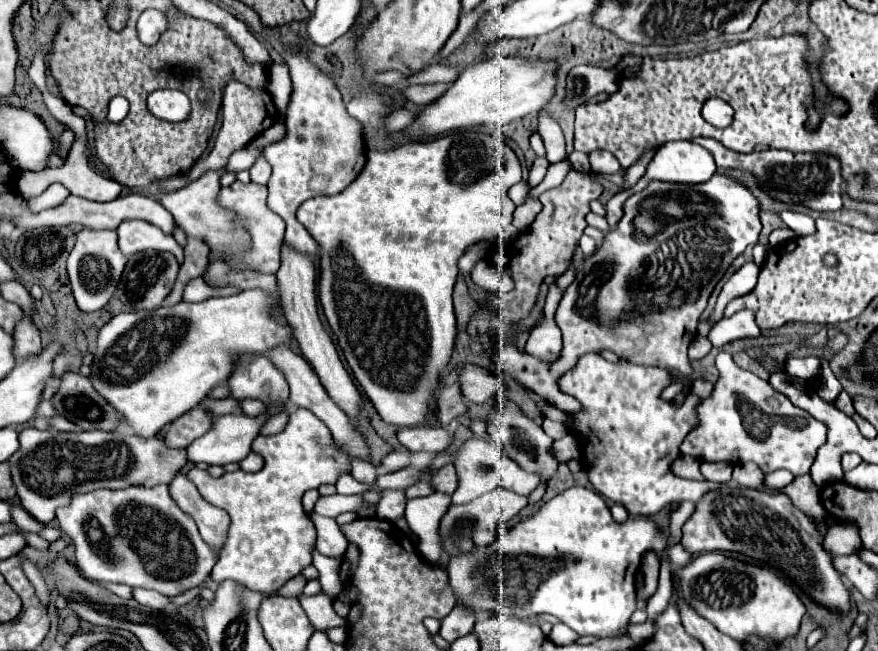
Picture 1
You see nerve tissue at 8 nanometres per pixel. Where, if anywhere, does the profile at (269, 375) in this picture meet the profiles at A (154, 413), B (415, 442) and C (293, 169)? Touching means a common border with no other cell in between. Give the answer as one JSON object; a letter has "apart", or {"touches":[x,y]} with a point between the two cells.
{"A":{"touches":[237,359]},"B":"apart","C":"apart"}

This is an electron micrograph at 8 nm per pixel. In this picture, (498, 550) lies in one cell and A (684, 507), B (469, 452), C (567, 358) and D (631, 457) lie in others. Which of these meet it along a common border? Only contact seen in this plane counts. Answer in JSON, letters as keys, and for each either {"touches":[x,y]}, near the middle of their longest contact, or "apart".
{"A":{"touches":[667,539]},"B":"apart","C":"apart","D":{"touches":[641,516]}}

